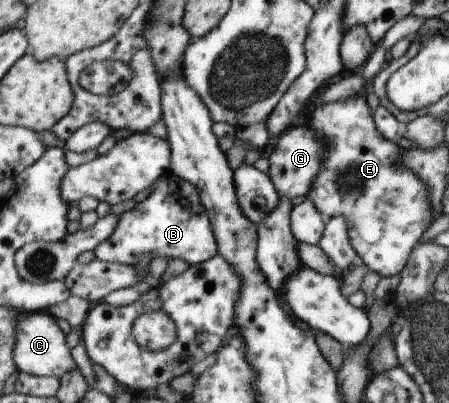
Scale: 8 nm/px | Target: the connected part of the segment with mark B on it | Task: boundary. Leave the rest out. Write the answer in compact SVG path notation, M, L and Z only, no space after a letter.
M172 172L156 182L143 202L120 217L115 232L94 250L99 260L139 265L142 255L152 253L154 257L180 258L191 267L205 264L219 254L216 229L207 207L201 201L200 191Z

